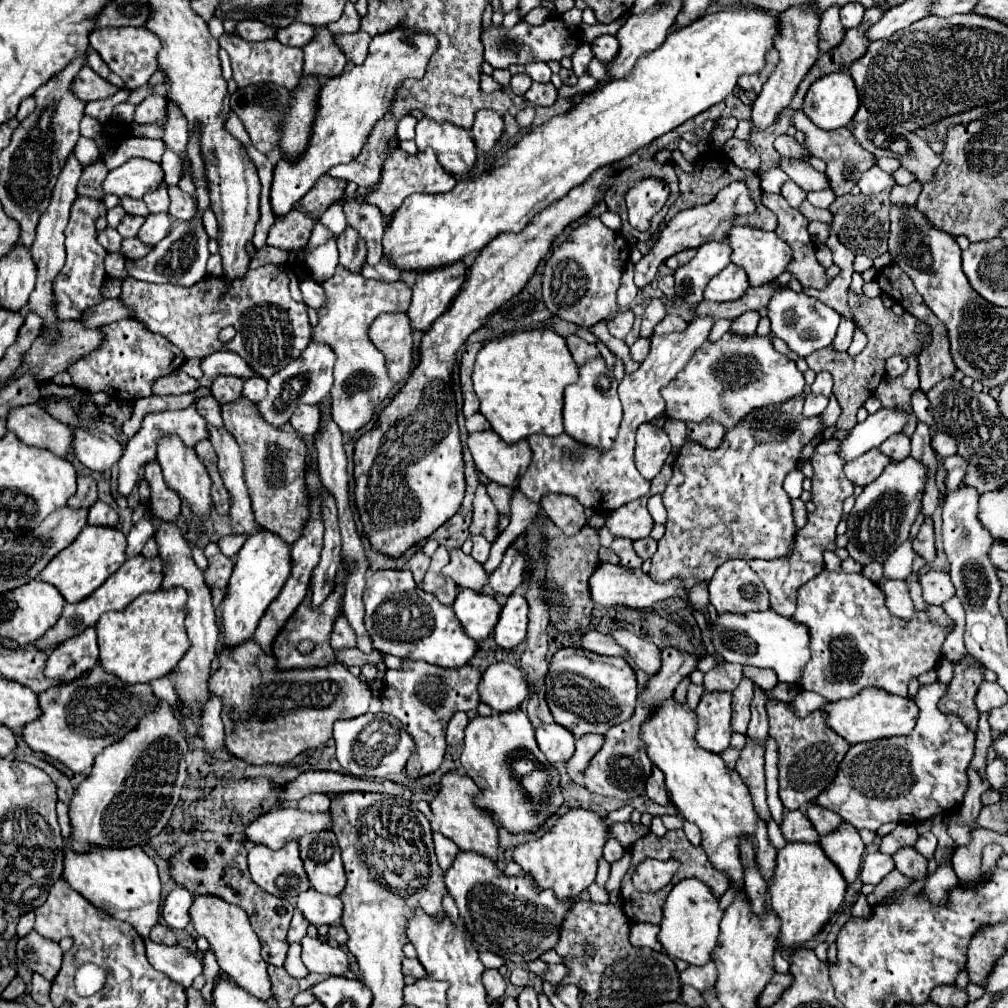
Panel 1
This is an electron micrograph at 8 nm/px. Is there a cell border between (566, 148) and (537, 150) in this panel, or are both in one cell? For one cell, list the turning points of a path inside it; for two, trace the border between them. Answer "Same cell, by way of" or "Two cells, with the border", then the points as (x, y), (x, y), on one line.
Same cell, by way of (552, 145)

